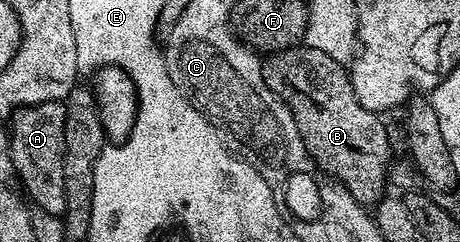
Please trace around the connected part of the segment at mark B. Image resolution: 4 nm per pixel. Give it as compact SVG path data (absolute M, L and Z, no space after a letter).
M301 44L265 55L261 76L270 91L279 93L282 100L292 104L308 152L318 156L328 174L341 180L359 204L370 206L380 202L386 192L384 186L388 184L390 140L381 122L383 119L354 101L347 67L330 54Z

